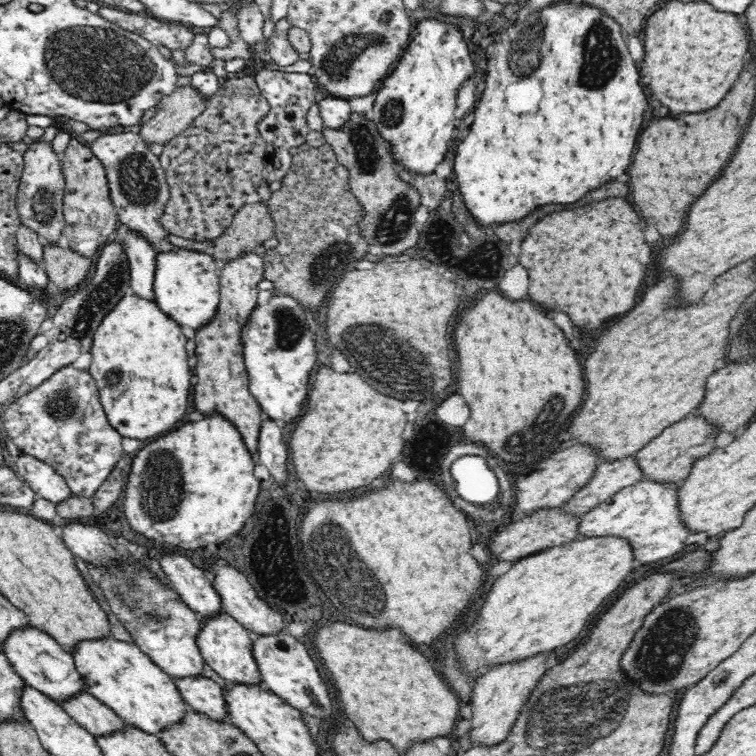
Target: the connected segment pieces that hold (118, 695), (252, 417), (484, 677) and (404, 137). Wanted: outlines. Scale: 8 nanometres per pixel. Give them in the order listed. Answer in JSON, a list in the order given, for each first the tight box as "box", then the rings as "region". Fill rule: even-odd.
[{"box":[72,636,188,736],"region":[[[113,636],[82,641],[77,644],[72,655],[88,693],[111,707],[128,726],[156,736],[186,718],[188,705],[177,689],[175,679],[154,664],[135,643],[117,640]]]},{"box":[194,252,264,459],"region":[[[244,252],[236,260],[226,261],[218,271],[220,304],[213,319],[195,332],[198,382],[194,386],[194,404],[203,416],[220,413],[232,421],[254,458],[258,459],[258,435],[264,413],[249,391],[248,371],[243,357],[241,330],[258,304],[258,283],[263,280],[264,260],[254,252]]]},{"box":[469,651,555,747],"region":[[[546,651],[518,662],[502,662],[498,666],[487,669],[475,679],[469,699],[473,708],[472,730],[470,730],[470,742],[473,746],[494,747],[508,738],[521,708],[552,663],[555,663],[554,651]]]},{"box":[370,18,474,174],"region":[[[434,18],[416,23],[412,42],[405,48],[396,66],[381,80],[375,95],[373,114],[370,116],[386,141],[390,141],[390,153],[398,165],[404,165],[413,174],[431,173],[446,157],[446,148],[456,128],[458,89],[467,78],[474,76],[474,63],[468,55],[468,46],[460,27]]]}]

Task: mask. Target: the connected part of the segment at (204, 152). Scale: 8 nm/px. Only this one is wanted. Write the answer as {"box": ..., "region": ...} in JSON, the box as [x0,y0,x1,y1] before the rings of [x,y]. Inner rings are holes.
{"box":[159,74,269,242],"region":[[[252,74],[248,75],[234,75],[228,77],[225,81],[220,82],[217,93],[208,101],[206,110],[199,114],[186,130],[183,130],[180,134],[177,134],[173,139],[170,139],[164,146],[162,153],[159,155],[159,161],[164,169],[168,188],[170,191],[170,198],[168,202],[163,206],[161,216],[161,225],[165,226],[165,229],[169,231],[169,234],[184,238],[184,240],[191,240],[196,242],[212,241],[214,242],[219,236],[230,226],[234,214],[237,210],[244,206],[246,202],[252,202],[250,200],[250,194],[254,194],[260,184],[264,182],[264,170],[265,170],[265,152],[266,141],[260,134],[258,123],[269,113],[269,102],[262,96],[258,83],[254,80]]]}

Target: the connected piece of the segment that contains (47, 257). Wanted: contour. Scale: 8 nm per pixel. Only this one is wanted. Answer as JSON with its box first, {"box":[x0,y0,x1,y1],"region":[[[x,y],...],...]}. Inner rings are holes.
{"box":[43,243,92,291],"region":[[[52,243],[43,246],[43,252],[43,268],[52,286],[62,291],[78,290],[92,268],[91,258]]]}

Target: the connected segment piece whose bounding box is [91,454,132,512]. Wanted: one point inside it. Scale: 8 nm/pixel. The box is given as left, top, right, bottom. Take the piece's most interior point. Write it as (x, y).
(107, 494)

